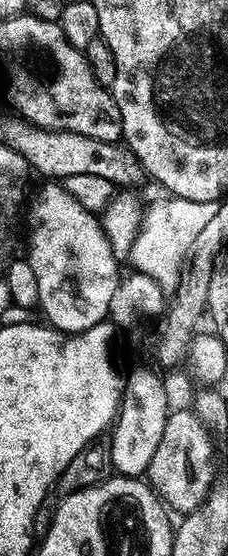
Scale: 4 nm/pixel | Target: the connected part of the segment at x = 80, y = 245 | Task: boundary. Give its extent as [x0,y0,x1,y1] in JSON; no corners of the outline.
[26,180,119,334]

